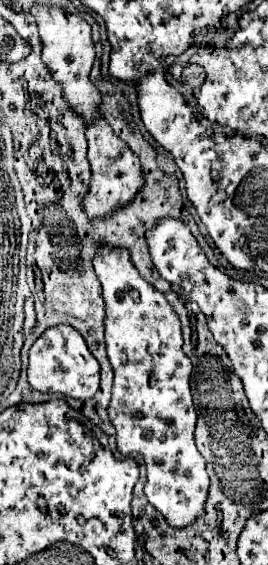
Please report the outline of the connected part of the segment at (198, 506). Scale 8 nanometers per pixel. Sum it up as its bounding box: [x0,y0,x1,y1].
[94,244,210,528]

